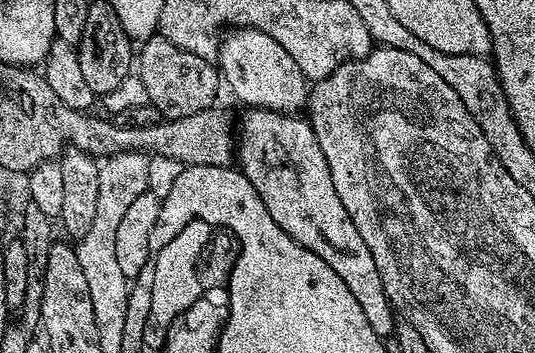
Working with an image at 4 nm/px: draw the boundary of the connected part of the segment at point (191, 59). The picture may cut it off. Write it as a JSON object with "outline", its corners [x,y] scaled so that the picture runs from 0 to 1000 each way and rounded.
{"outline":[[[297,96],[264,122],[254,159],[254,210],[269,238],[277,295],[312,340],[344,337],[366,317],[394,309],[407,255],[415,249],[411,204],[398,178],[329,136]]]}

